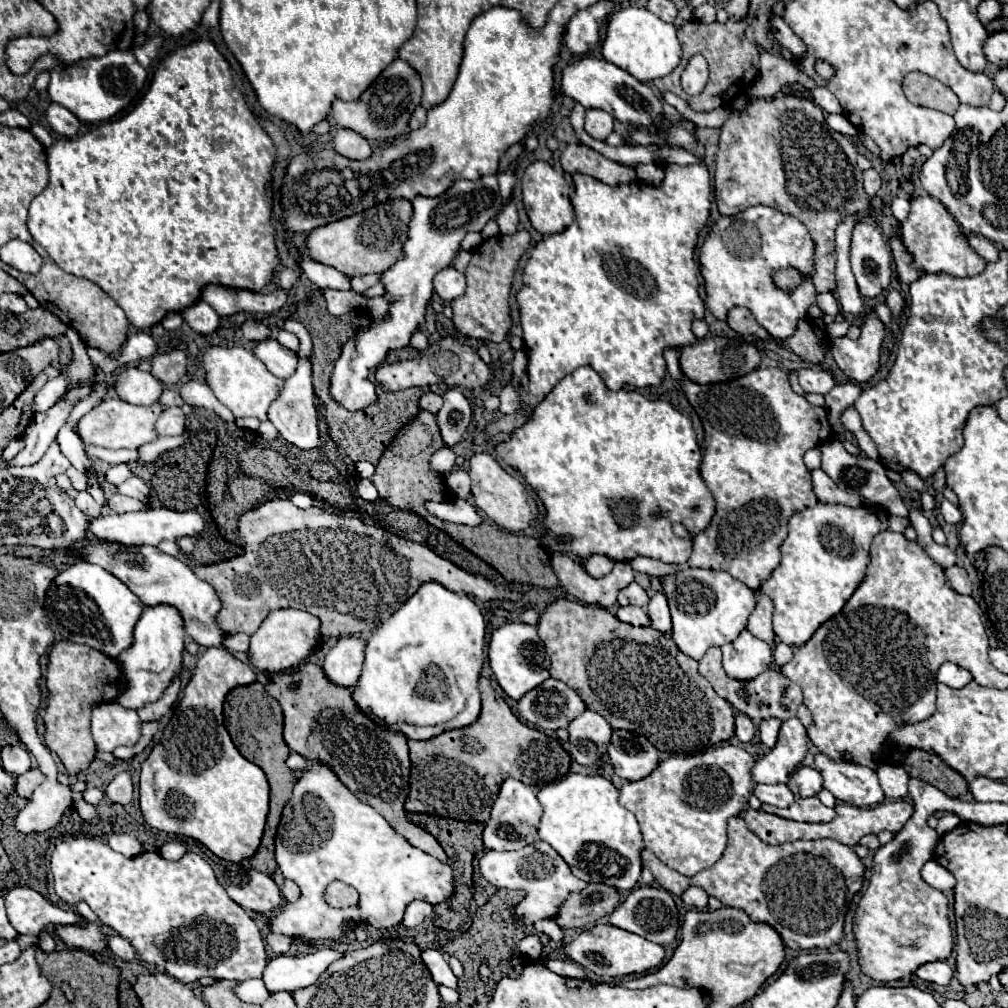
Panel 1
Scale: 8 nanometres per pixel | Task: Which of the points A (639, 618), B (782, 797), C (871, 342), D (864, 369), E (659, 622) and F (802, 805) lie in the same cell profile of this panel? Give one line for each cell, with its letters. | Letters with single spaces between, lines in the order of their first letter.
A
B
C D
E
F

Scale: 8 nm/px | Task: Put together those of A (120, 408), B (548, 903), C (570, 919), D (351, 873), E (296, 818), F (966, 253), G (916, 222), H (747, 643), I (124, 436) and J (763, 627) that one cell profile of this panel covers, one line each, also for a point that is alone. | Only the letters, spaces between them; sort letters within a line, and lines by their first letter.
A I
B
C
D E
F G
H
J

